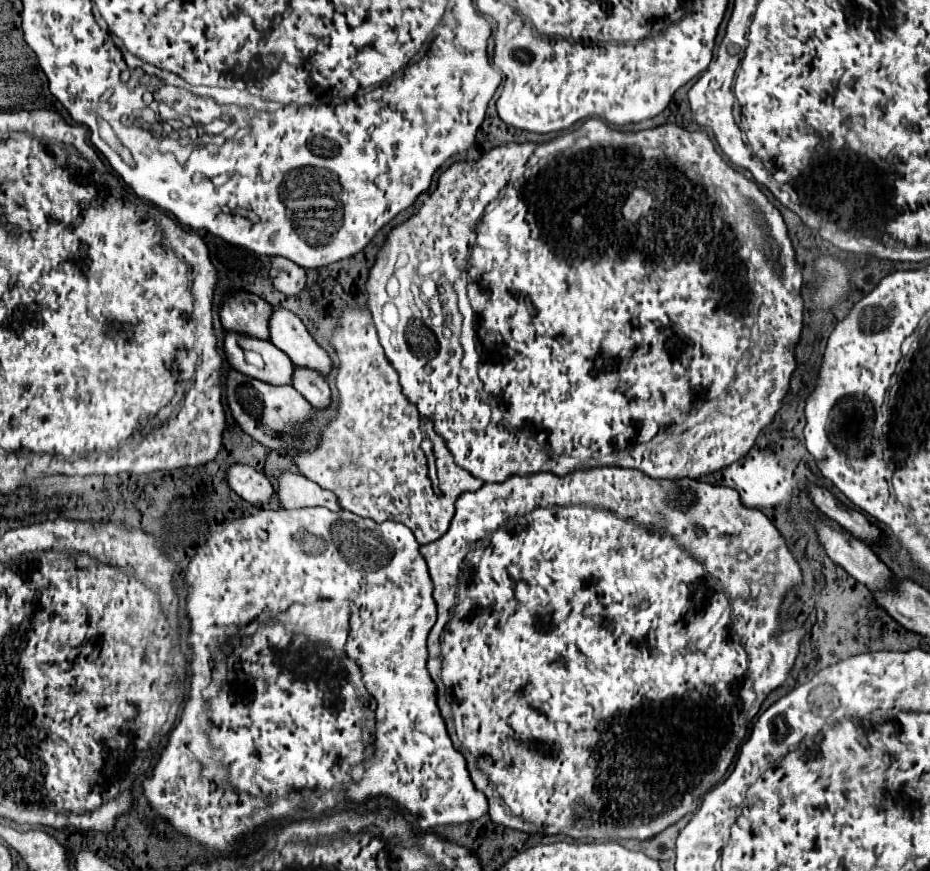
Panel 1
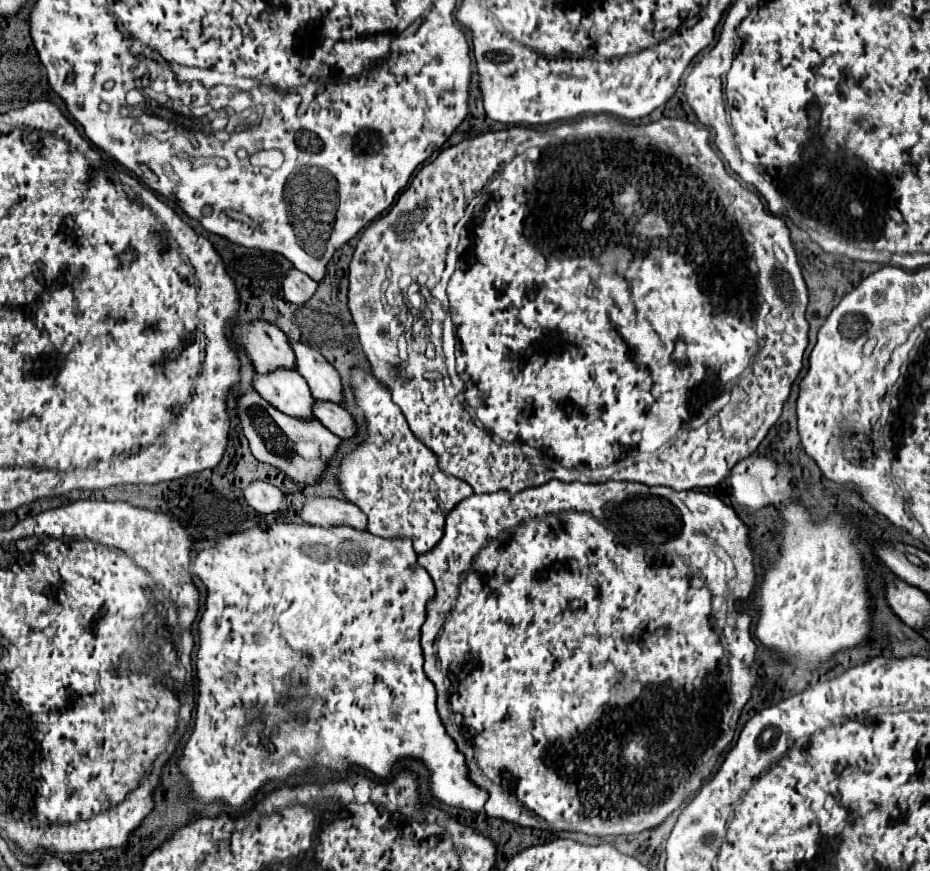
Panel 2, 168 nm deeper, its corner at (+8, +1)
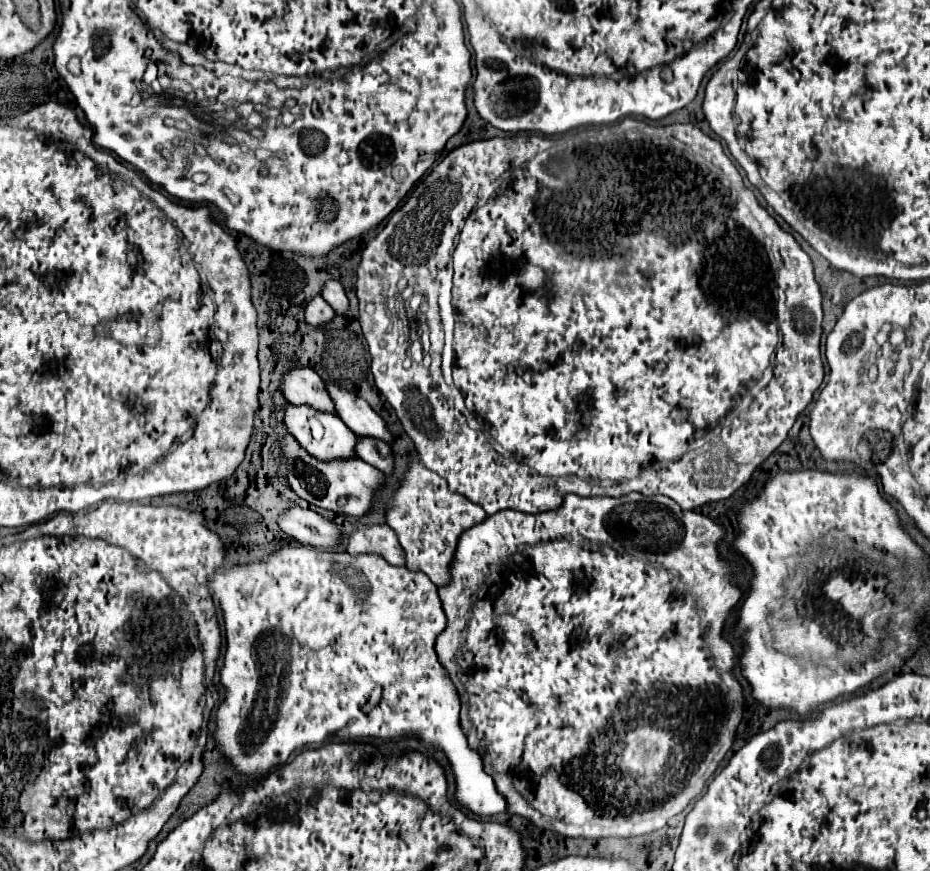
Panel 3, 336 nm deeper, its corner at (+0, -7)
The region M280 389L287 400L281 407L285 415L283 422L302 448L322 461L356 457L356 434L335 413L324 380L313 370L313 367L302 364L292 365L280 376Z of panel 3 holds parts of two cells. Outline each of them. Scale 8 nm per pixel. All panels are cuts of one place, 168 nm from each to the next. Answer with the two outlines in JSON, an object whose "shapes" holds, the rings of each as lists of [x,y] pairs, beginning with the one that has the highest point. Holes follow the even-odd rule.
{"shapes":[[[[292,365],[280,376],[280,391],[287,402],[313,406],[313,409],[335,413],[324,380],[308,365]]],[[[285,402],[281,408],[285,415],[283,422],[287,430],[294,438],[297,438],[299,445],[308,450],[311,456],[322,461],[356,457],[356,434],[343,423],[337,413],[313,409],[313,406],[308,405],[294,405],[289,402]]]]}

